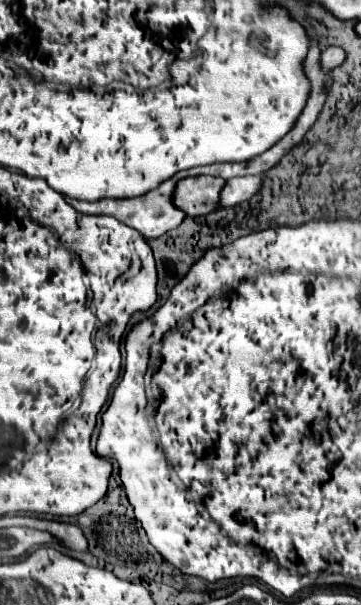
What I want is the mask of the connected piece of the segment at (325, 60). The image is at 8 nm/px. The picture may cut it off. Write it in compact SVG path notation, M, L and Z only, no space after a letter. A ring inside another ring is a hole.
M327 47L321 53L321 63L325 69L339 67L339 63L343 63L343 59L345 59L345 49L341 49L341 47Z

